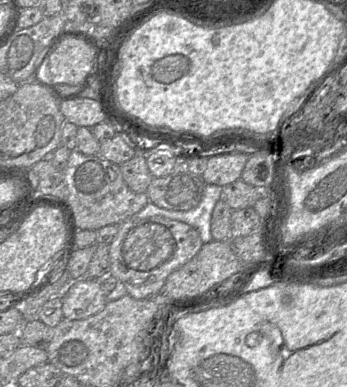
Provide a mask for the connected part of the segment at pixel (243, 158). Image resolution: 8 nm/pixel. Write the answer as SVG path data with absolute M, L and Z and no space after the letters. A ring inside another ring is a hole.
M227 153L209 157L201 177L206 184L221 187L230 184L240 179L249 156L245 153Z

